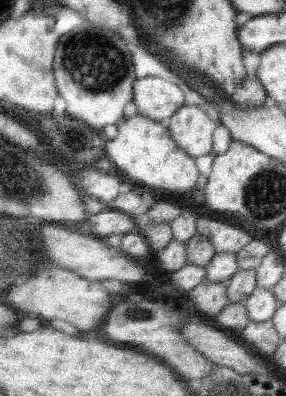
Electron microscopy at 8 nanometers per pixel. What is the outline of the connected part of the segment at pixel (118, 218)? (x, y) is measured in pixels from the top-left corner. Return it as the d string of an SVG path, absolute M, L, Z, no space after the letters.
M107 208L99 214L89 215L89 232L92 236L102 240L111 234L127 234L138 230L137 222L121 212L109 210Z

